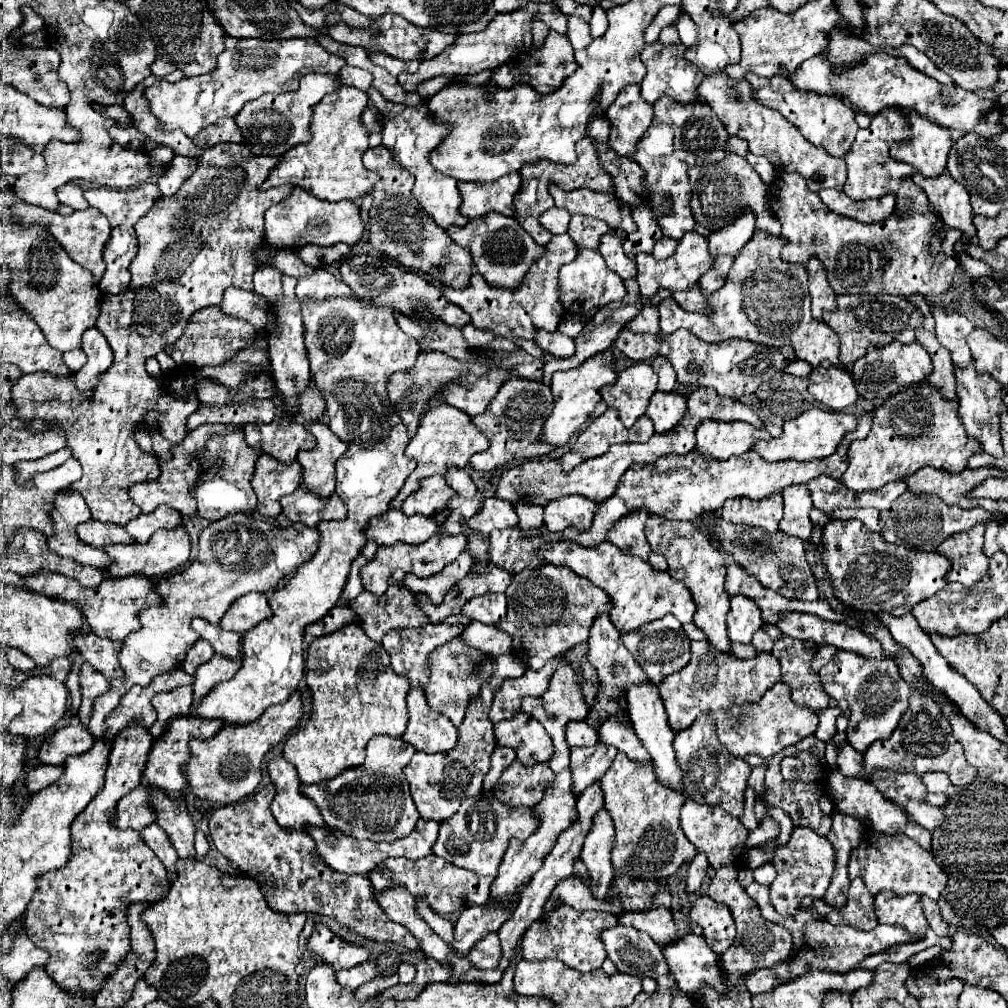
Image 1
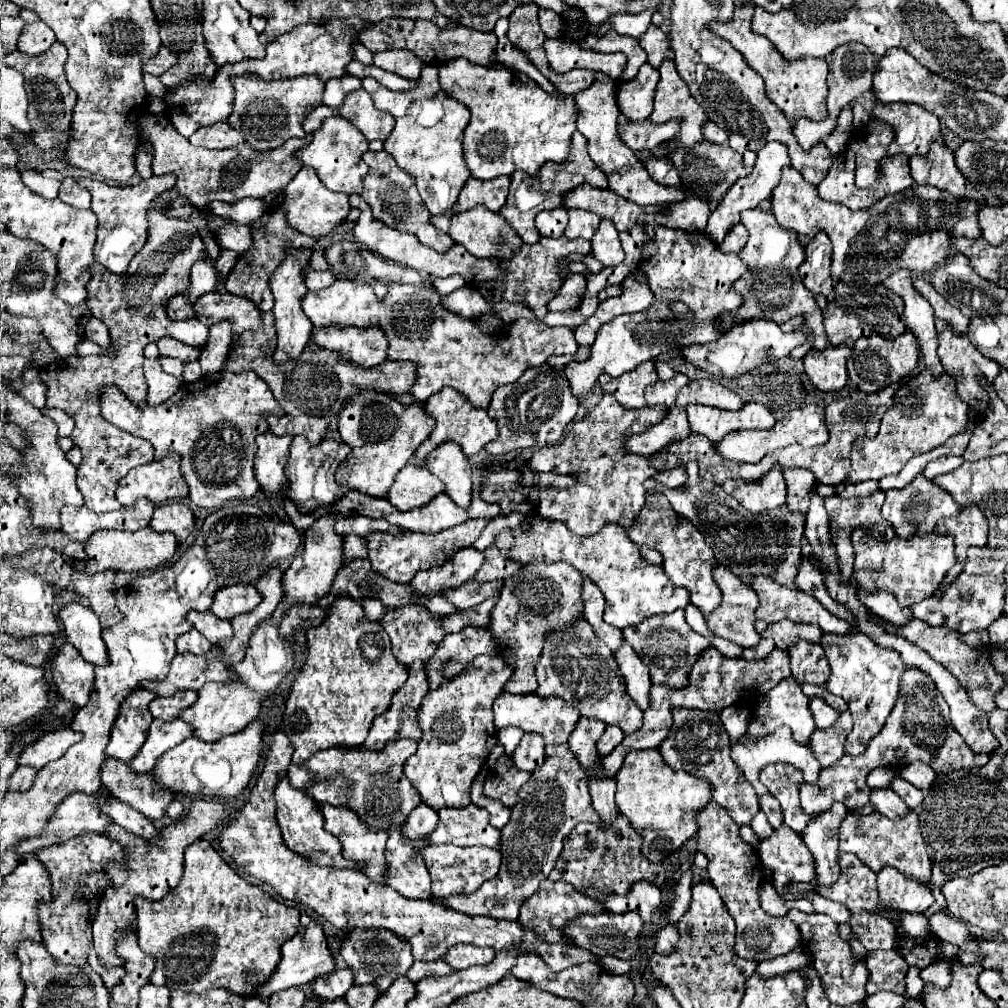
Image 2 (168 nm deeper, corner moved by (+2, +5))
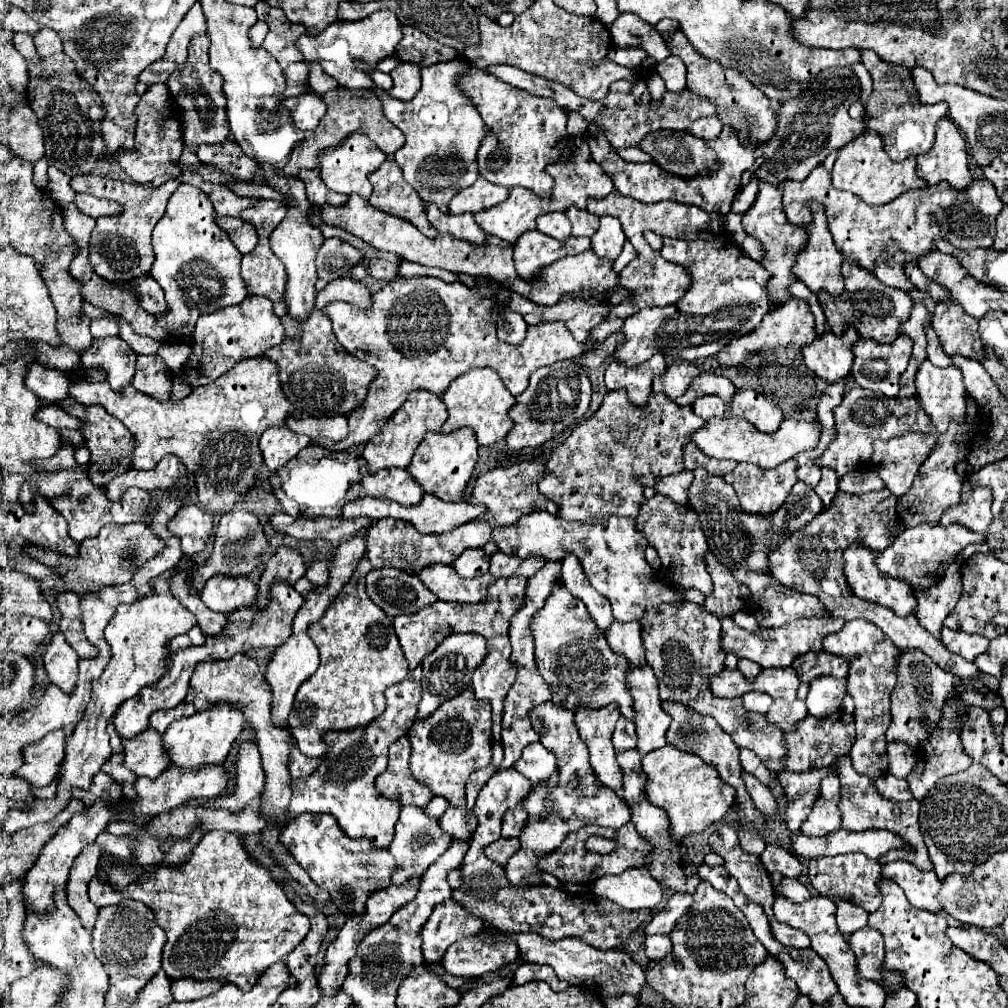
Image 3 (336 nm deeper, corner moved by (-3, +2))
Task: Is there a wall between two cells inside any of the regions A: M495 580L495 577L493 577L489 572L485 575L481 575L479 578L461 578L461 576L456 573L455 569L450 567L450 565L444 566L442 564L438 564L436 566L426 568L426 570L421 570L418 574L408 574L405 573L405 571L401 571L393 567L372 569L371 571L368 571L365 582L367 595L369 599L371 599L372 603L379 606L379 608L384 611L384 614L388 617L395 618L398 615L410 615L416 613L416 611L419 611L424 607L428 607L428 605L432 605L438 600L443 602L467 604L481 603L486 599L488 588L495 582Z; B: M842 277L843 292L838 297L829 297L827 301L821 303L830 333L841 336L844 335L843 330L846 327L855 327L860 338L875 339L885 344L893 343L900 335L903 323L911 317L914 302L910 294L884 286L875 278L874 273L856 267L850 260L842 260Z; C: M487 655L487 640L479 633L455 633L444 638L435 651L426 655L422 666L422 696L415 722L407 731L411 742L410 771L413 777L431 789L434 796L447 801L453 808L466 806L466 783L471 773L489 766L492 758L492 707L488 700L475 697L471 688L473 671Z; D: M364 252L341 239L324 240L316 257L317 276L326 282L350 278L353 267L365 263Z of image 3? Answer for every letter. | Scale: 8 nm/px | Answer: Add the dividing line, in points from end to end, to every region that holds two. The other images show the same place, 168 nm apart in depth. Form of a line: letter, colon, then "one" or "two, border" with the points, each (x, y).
A: two, border (418, 574), (418, 578), (438, 599)
B: one
C: two, border (470, 686), (444, 700), (429, 714), (416, 720)
D: one

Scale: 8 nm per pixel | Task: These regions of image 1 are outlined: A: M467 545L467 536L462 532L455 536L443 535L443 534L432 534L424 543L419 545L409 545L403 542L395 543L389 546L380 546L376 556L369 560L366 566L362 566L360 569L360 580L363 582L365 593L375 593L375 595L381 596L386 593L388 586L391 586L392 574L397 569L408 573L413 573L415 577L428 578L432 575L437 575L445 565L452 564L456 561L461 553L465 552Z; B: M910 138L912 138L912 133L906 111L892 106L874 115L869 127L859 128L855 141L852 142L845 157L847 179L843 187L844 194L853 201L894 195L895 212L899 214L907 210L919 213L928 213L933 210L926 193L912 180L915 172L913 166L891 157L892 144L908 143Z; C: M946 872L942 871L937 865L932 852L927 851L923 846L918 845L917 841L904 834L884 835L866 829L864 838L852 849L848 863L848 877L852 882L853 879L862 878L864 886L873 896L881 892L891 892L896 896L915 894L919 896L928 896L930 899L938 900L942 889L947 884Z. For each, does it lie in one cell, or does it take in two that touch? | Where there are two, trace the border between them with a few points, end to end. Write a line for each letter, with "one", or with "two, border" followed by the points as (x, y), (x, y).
A: one
B: one
C: one

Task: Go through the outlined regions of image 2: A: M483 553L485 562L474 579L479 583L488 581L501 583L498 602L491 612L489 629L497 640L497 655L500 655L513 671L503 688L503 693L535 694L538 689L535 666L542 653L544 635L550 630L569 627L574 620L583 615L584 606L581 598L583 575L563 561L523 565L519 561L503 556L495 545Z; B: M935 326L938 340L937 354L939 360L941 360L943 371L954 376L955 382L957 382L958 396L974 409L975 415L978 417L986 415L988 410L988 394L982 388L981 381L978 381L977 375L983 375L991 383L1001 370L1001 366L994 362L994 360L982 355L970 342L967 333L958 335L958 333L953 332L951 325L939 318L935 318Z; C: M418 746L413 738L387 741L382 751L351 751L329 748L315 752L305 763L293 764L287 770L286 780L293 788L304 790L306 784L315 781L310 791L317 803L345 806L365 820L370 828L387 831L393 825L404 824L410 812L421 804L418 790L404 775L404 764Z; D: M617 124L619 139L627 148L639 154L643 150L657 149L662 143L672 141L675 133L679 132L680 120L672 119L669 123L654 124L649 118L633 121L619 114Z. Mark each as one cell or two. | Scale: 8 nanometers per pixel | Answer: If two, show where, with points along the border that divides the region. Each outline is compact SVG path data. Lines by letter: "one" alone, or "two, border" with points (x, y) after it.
A: two, border (523, 565), (517, 572), (501, 583)
B: one
C: one
D: one

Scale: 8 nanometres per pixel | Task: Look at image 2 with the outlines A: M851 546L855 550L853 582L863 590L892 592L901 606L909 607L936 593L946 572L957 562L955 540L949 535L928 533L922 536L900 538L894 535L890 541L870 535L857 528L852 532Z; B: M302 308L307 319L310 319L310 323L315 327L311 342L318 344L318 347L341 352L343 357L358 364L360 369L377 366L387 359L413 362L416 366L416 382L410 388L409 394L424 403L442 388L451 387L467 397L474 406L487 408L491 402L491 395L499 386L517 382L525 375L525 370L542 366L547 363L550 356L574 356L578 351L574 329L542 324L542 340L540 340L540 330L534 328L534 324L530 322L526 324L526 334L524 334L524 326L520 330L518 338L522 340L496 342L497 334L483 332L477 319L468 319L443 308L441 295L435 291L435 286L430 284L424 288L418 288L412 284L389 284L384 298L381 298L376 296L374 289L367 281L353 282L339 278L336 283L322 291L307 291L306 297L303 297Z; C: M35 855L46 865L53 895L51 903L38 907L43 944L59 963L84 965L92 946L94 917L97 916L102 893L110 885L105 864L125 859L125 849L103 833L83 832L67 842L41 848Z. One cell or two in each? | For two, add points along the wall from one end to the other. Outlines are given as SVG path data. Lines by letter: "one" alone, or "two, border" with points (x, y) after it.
A: one
B: two, border (315, 327), (376, 326), (386, 339), (384, 352), (387, 358)
C: one

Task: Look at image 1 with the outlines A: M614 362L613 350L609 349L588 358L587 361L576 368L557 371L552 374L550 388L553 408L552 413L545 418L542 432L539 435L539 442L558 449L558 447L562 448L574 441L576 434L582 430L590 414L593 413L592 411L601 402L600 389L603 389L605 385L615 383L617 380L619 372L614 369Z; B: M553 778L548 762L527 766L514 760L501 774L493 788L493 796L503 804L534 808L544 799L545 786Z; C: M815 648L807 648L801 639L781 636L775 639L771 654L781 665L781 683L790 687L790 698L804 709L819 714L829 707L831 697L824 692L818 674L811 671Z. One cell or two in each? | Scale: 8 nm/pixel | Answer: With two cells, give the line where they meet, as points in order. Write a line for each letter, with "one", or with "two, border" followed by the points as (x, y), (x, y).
A: one
B: one
C: one

